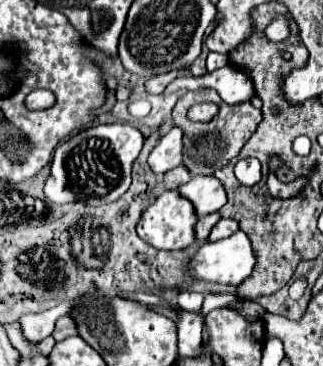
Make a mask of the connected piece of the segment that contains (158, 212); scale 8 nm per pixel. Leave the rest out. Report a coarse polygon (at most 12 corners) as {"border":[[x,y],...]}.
{"border":[[163,191],[137,235],[155,249],[195,241],[197,213],[179,191]]}

